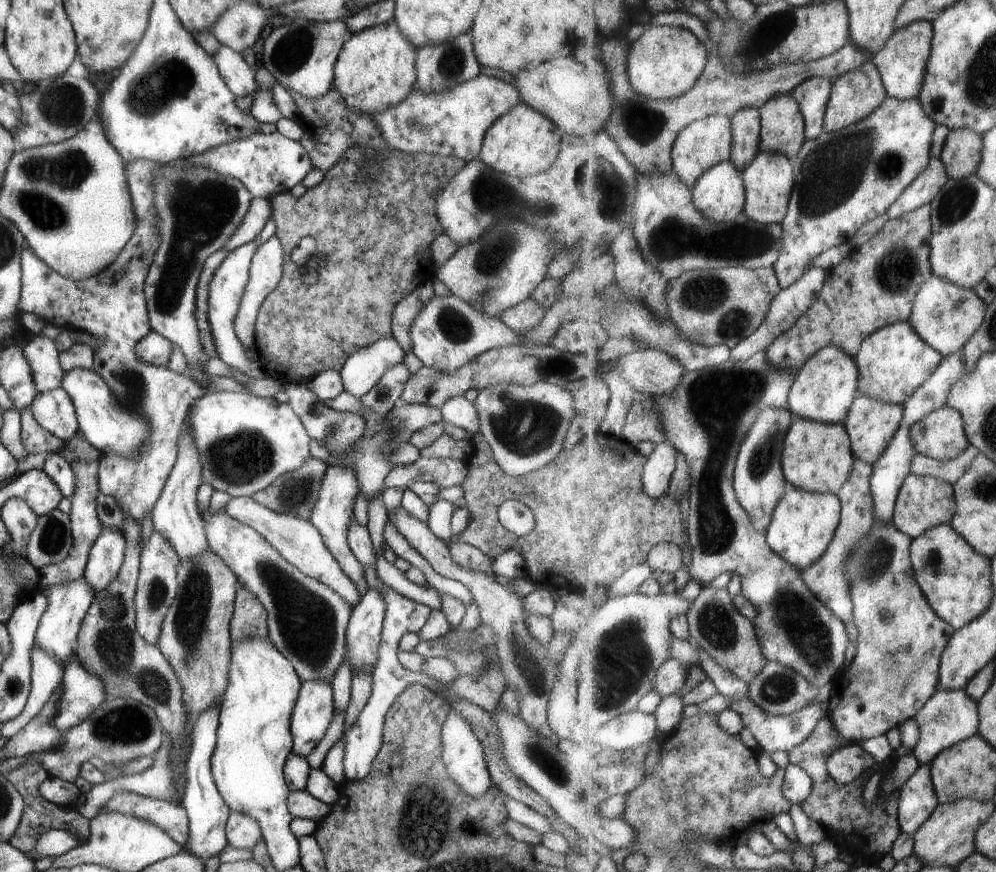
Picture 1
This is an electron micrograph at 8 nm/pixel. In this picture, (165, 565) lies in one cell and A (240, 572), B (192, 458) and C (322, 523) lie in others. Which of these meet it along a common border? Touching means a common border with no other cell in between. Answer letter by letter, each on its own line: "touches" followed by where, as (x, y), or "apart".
A: apart
B: touches (166, 542)
C: apart

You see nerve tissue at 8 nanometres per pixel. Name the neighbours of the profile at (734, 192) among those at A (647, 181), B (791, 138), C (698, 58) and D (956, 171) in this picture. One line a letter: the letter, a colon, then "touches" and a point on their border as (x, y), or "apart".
A: touches (706, 216)
B: apart
C: apart
D: apart

